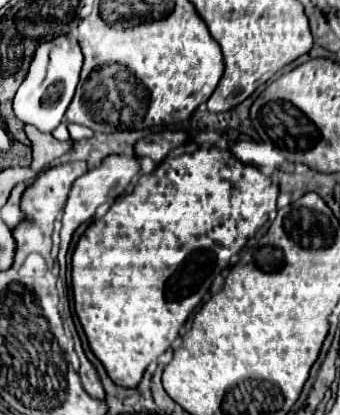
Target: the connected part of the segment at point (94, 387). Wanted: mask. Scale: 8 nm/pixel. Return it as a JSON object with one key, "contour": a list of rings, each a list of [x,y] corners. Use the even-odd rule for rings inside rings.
{"contour":[[[76,337],[76,351],[78,351],[78,357],[80,357],[80,379],[82,379],[82,385],[84,385],[86,393],[92,395],[94,399],[104,399],[102,383],[100,383],[92,363],[86,359],[86,355],[84,355],[82,347],[80,347],[80,339],[78,337]]]}

